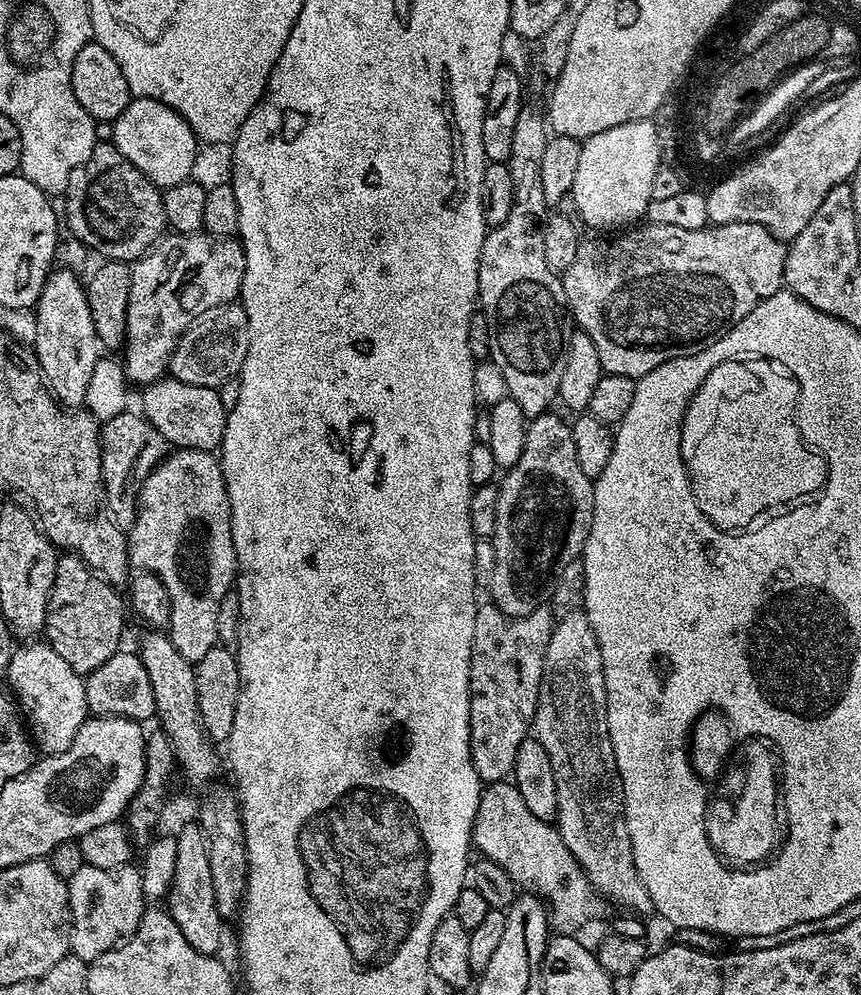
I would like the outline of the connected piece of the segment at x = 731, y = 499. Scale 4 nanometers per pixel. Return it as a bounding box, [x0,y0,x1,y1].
[680,358,828,533]

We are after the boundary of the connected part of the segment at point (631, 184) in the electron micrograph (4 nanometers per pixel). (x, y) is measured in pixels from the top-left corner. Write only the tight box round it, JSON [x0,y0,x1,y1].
[570,119,661,230]

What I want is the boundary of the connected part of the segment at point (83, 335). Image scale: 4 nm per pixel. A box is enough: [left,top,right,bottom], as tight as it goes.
[34,267,102,409]

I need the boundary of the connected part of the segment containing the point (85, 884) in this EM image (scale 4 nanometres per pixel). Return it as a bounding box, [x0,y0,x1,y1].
[66,863,144,962]

